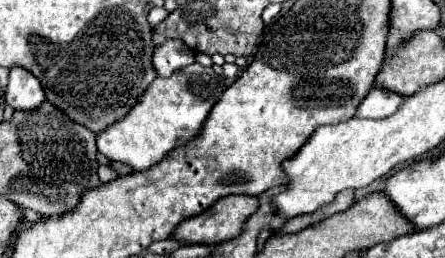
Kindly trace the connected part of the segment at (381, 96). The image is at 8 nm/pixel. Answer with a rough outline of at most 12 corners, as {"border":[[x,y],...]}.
{"border":[[374,87],[356,117],[384,119],[398,111],[404,97]]}

